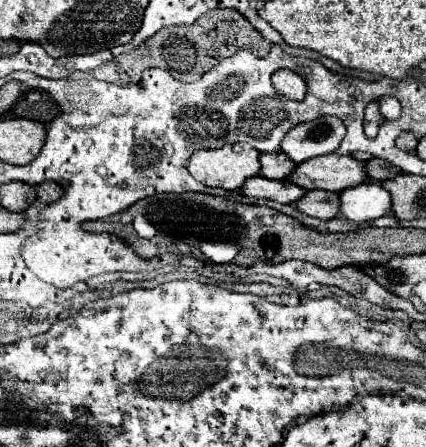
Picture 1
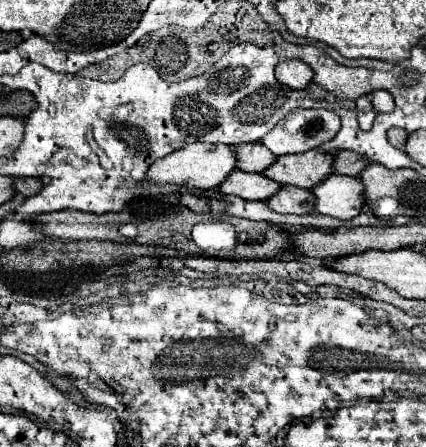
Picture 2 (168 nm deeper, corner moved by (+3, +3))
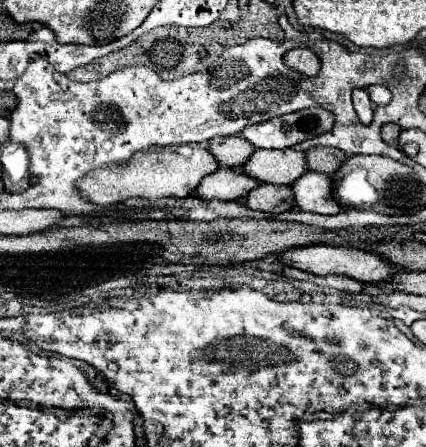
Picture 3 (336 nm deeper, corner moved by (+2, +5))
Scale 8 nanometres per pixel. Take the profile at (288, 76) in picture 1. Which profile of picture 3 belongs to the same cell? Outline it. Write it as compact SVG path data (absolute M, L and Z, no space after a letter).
M293 48L283 56L285 64L291 66L293 70L305 74L305 76L315 76L319 72L319 58L313 50L309 48Z

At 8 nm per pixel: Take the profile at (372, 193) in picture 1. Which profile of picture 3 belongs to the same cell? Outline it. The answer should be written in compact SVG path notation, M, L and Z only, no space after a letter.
M305 172L291 186L295 202L303 212L315 214L337 214L341 206L333 198L333 182L321 172Z

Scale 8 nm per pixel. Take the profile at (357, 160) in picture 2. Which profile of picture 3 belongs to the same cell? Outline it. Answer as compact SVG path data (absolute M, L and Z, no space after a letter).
M311 148L305 152L305 160L307 160L307 168L313 172L323 172L327 176L331 176L343 162L345 162L345 154L337 148Z

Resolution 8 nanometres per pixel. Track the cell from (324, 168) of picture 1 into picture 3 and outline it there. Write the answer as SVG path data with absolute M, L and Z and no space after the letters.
M293 148L255 150L239 170L259 182L291 186L303 172L307 172L307 164L305 154Z

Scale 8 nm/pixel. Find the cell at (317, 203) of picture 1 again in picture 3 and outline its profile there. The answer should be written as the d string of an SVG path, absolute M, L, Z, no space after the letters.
M259 184L243 198L243 204L251 210L261 210L267 214L281 214L285 210L295 208L293 190L289 186L273 186L273 184Z

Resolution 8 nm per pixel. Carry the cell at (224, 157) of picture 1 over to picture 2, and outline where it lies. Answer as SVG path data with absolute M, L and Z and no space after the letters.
M194 142L188 144L182 150L172 152L170 156L164 156L152 164L148 170L148 180L156 184L178 184L178 186L190 186L190 188L200 188L200 190L210 190L220 186L230 172L236 170L236 154L228 144L204 144L204 142Z

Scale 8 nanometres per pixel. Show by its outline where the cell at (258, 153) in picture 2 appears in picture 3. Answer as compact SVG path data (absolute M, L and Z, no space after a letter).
M229 136L229 138L213 138L213 142L207 142L207 150L217 158L219 166L227 168L239 168L247 162L247 158L253 154L253 146L245 142L245 138Z

